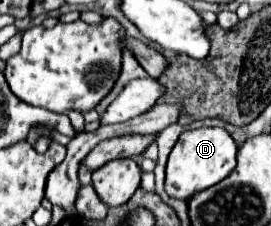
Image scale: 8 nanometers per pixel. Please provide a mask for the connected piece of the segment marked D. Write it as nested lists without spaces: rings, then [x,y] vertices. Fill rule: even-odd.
[[[204,127],[204,129],[184,131],[178,137],[178,141],[168,157],[166,185],[164,185],[166,193],[174,199],[188,201],[194,193],[220,183],[236,167],[236,151],[238,151],[238,147],[236,147],[234,139],[222,127]]]

